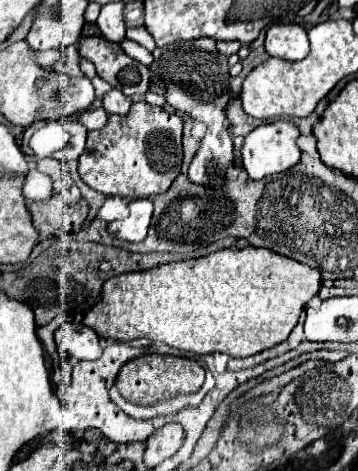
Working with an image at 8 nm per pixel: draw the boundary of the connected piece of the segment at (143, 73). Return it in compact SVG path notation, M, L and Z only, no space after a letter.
M81 37L79 55L95 65L101 79L129 97L149 91L149 69L123 53L119 43L111 43L105 37Z

